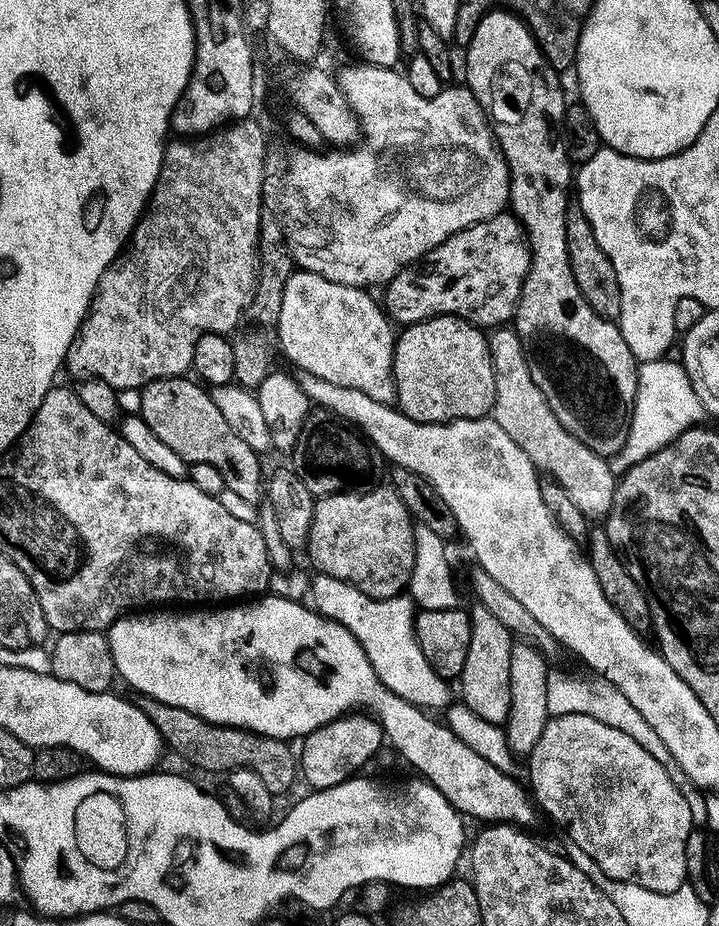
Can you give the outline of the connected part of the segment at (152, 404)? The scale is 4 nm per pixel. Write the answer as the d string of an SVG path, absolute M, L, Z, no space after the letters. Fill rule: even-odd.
M192 378L174 380L156 380L147 384L141 391L142 410L146 426L178 454L190 466L205 464L214 466L218 474L222 474L222 482L227 491L239 494L245 502L259 505L266 496L266 472L260 465L261 457L238 434L234 434L230 422L222 418L222 410L218 410L212 401L211 391L201 386ZM200 387L200 388L199 388ZM261 499L261 501L260 501Z

